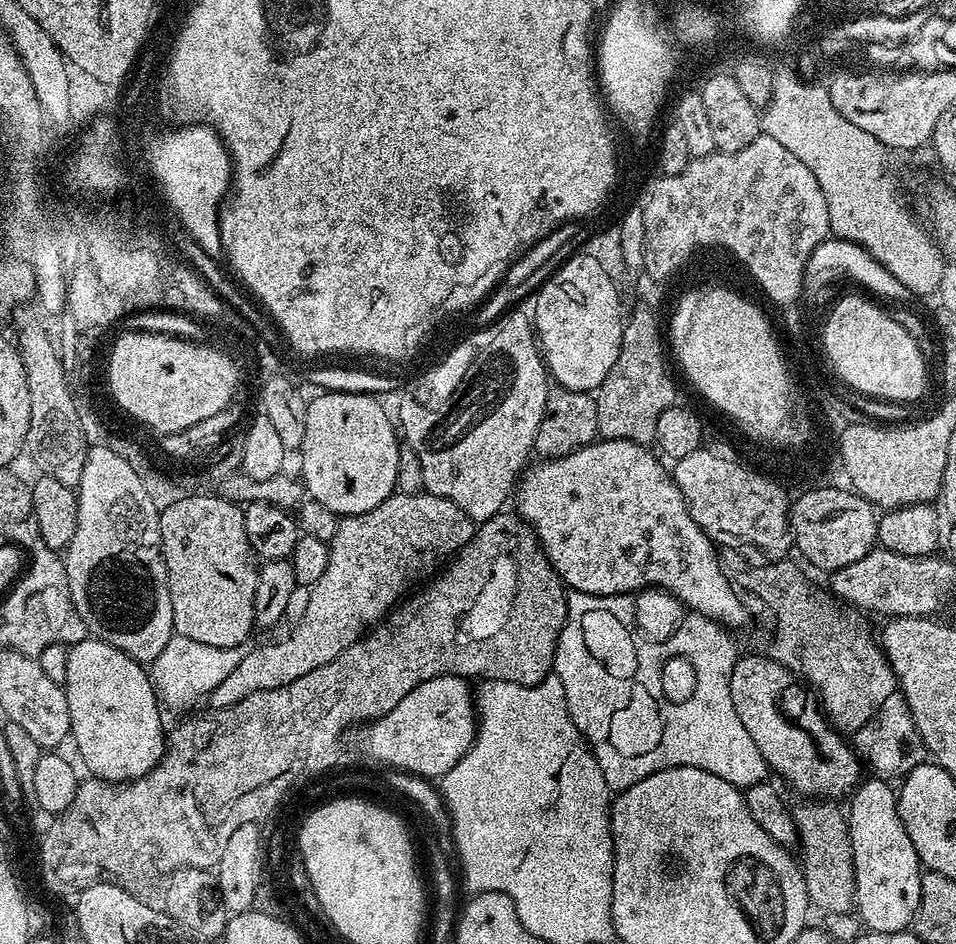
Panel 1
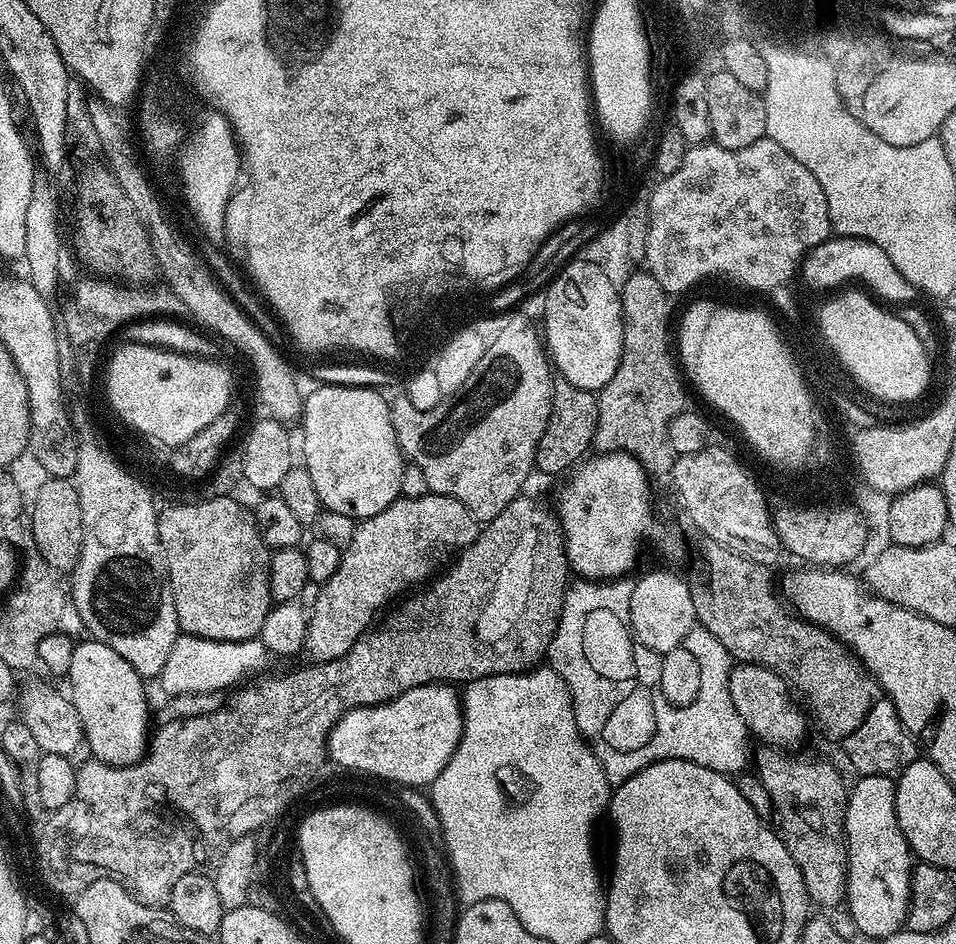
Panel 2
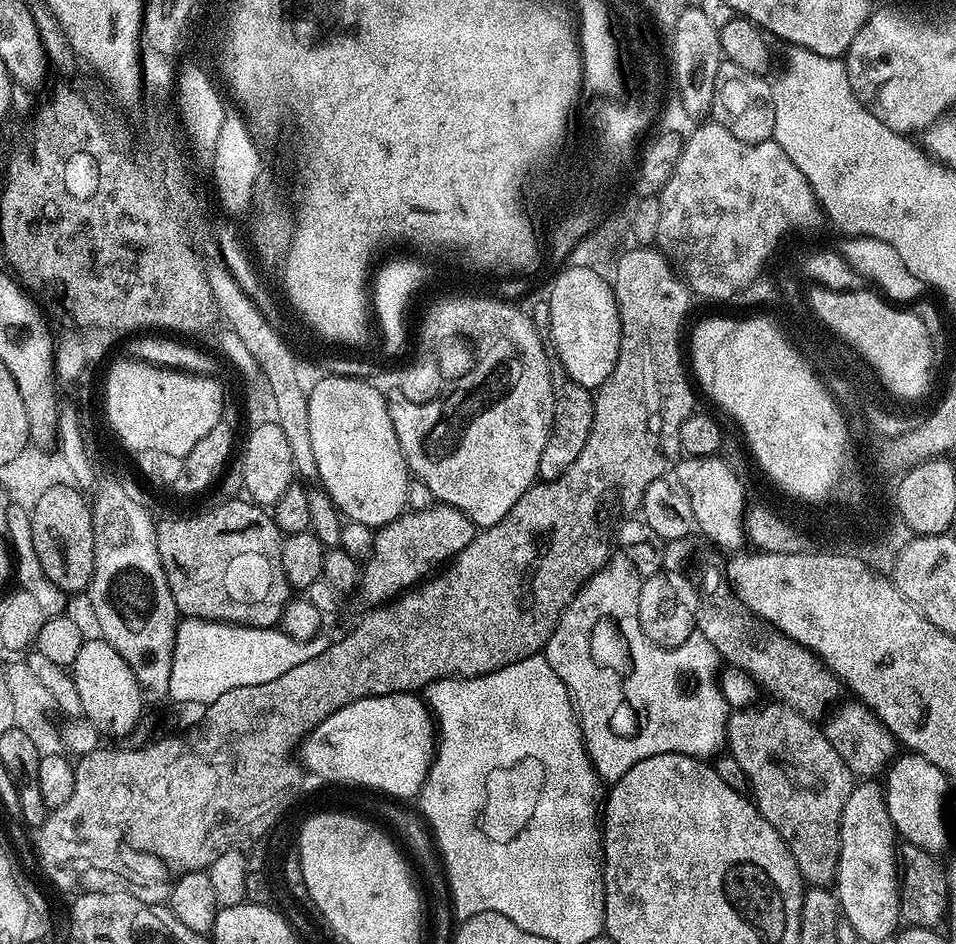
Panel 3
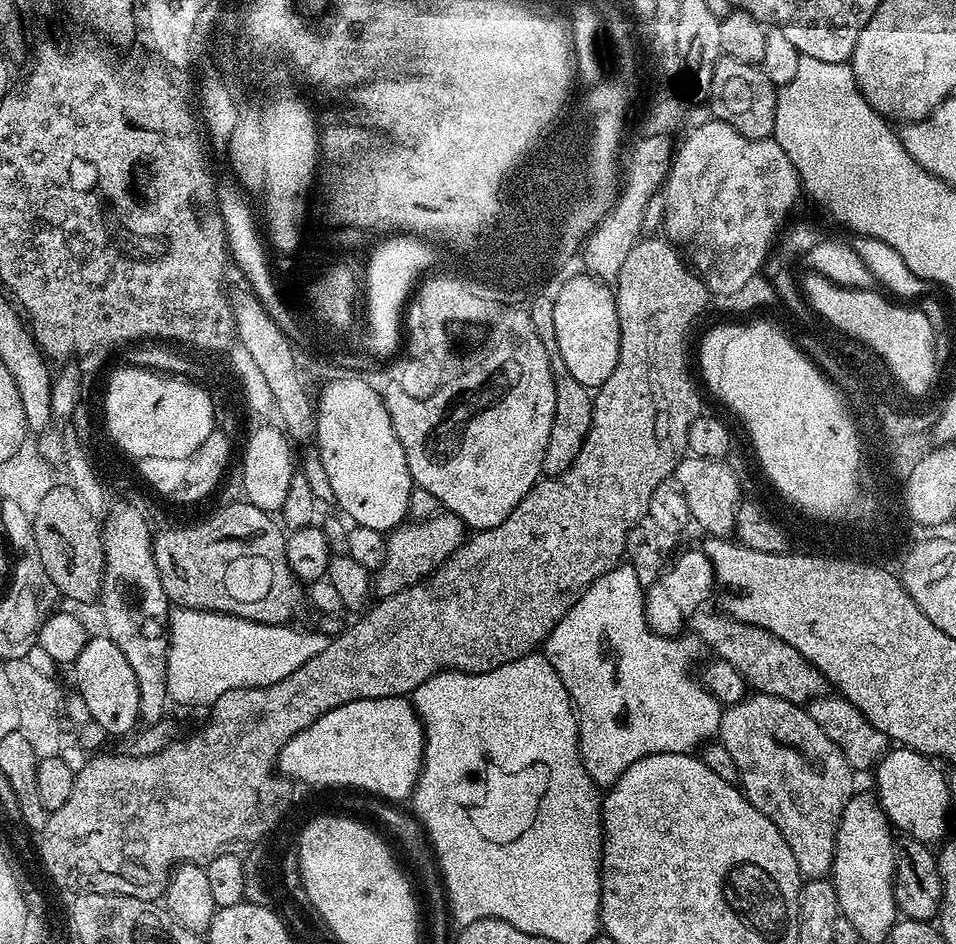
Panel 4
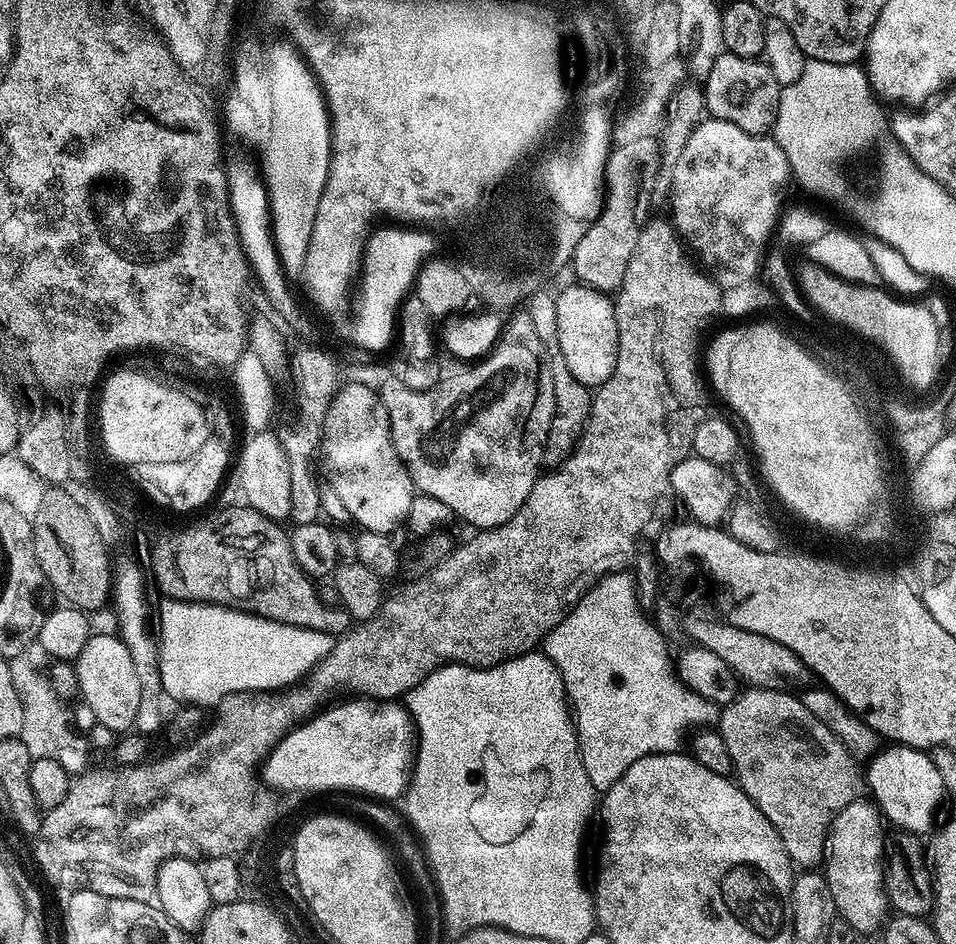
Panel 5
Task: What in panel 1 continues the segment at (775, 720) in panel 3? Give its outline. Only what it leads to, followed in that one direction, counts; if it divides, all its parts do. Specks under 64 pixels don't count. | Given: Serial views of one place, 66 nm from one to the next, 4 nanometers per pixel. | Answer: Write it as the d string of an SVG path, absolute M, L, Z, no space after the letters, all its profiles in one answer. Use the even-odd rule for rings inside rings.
M808 798L804 804L795 805L796 835L798 837L799 859L802 861L802 871L808 899L813 905L820 907L821 913L846 914L853 911L856 906L856 871L854 870L854 858L852 857L852 843L848 837L848 822L839 803L828 798Z

